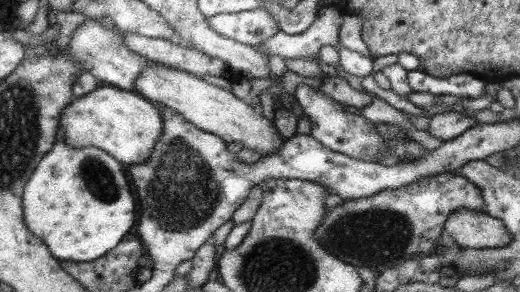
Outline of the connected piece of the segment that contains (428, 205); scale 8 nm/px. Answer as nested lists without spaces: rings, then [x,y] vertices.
[[[457,171],[445,172],[421,178],[409,186],[399,186],[396,190],[383,190],[367,198],[344,200],[343,204],[328,209],[321,226],[317,227],[317,236],[337,259],[344,260],[353,267],[369,267],[371,271],[381,275],[385,270],[405,262],[405,255],[409,260],[413,253],[427,253],[432,249],[438,251],[442,245],[443,228],[447,225],[449,217],[461,208],[484,211],[483,191],[468,176],[459,175]]]

